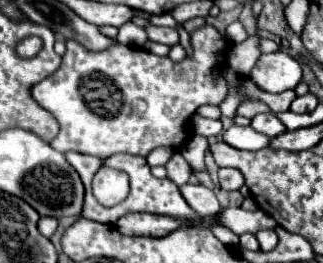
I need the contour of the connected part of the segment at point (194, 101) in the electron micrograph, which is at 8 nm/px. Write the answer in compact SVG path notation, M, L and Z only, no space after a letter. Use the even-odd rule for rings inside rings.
M205 25L203 29L191 33L191 41L195 43L195 55L181 63L173 63L169 57L157 57L139 47L115 43L103 51L89 51L81 43L69 39L65 43L67 51L59 71L31 87L31 97L47 109L61 127L57 139L51 141L51 147L61 153L77 151L95 157L107 157L121 151L147 157L157 147L171 147L179 151L187 141L187 123L197 107L203 103L219 105L227 95L227 83L221 77L221 67L217 67L227 49L223 35L219 35L215 27ZM215 73L219 75L217 81L213 81Z

